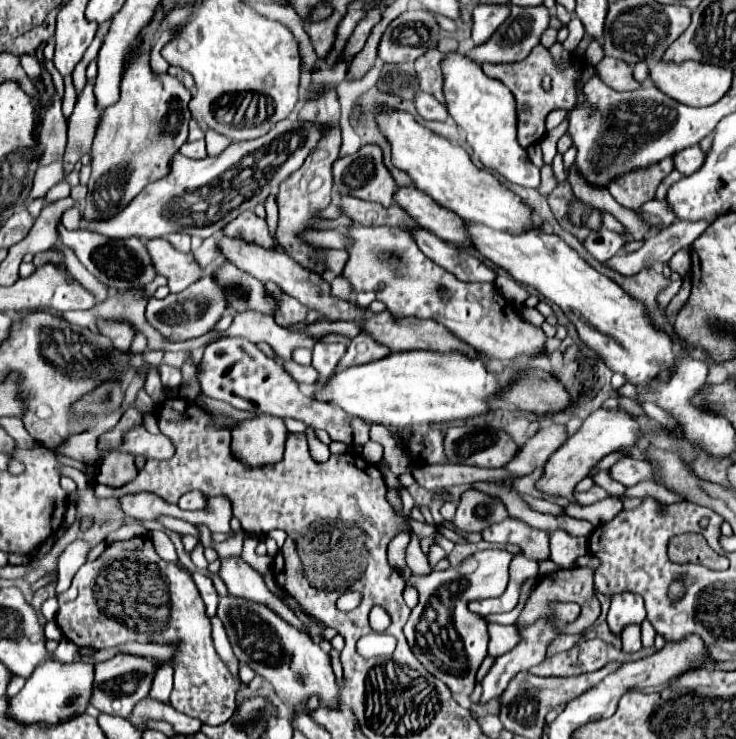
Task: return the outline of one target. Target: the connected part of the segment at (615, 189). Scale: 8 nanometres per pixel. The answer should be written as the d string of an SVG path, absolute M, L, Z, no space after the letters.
M666 158L666 162L654 166L646 174L626 174L626 178L618 178L618 182L610 184L610 194L614 200L630 210L640 210L644 202L654 200L658 184L674 170L674 162Z

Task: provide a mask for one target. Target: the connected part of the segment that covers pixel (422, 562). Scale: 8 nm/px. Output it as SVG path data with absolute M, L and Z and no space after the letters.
M412 534L412 540L408 544L406 562L408 562L408 568L412 570L412 574L416 574L416 576L428 574L428 562L426 562L426 556L422 554L422 550L420 550L420 542L418 542L416 534Z

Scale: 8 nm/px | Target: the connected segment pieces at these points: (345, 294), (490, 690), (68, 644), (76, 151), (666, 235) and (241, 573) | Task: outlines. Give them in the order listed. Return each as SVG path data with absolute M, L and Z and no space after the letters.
M336 276L336 278L330 282L330 286L332 286L332 296L334 296L334 298L352 302L352 294L354 294L354 290L352 290L352 286L350 286L350 282L348 282L346 278Z
M536 622L534 626L520 628L520 634L524 640L514 650L498 656L492 670L482 680L484 692L480 704L486 704L488 700L500 696L518 672L540 664L546 658L546 648L556 638L556 632L548 622Z
M63 638L53 652L56 659L64 663L71 663L77 659L79 648L67 638Z
M88 82L84 92L78 96L76 108L68 120L68 146L62 158L62 166L66 174L70 174L74 170L74 164L80 162L80 158L90 150L96 126L100 122L102 112L96 106L92 88L94 88L92 82Z
M678 220L668 228L662 228L658 234L652 234L644 242L644 246L632 254L614 256L608 262L604 262L606 268L622 274L622 276L634 276L642 268L652 268L658 262L668 262L678 250L692 246L692 242L710 226L710 220Z
M222 558L218 576L224 580L230 594L238 594L240 598L250 598L254 602L266 602L268 606L274 606L274 610L278 610L278 614L282 614L286 622L292 622L292 626L304 630L294 612L266 588L262 576L242 558Z

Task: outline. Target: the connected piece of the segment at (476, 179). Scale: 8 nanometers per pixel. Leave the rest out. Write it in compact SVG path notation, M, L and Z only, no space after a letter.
M384 106L378 114L376 114L376 124L378 124L378 130L384 134L384 138L388 140L390 148L392 148L392 164L400 170L404 170L414 186L422 192L426 192L428 196L432 196L442 208L446 210L452 210L454 214L458 214L464 222L478 222L478 224L484 224L484 226L490 226L494 230L510 230L512 234L518 234L518 230L522 230L522 226L534 226L532 224L532 214L530 214L530 208L512 192L508 190L506 186L502 186L498 182L498 178L488 172L488 170L478 170L470 156L466 154L464 148L460 146L454 146L450 144L446 138L434 134L432 130L428 130L426 126L418 124L414 120L414 116L406 110L396 110L396 108L390 108L390 106Z

